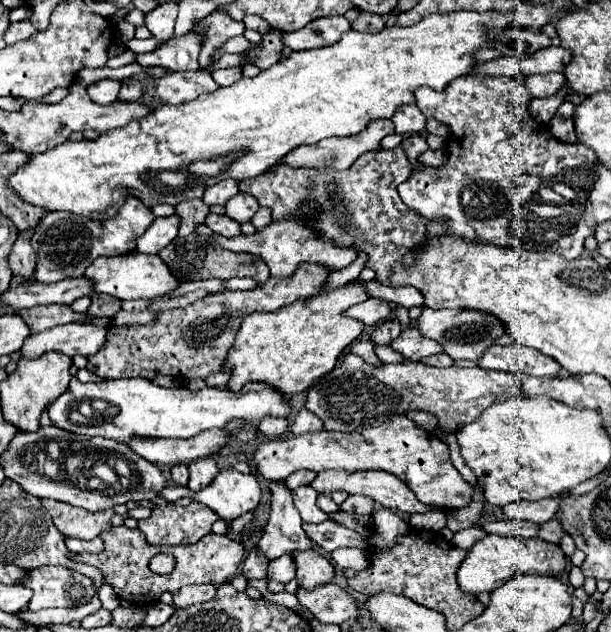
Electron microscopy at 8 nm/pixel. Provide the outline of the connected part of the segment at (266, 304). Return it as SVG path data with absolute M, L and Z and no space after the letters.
M305 263L297 267L297 273L293 273L293 277L287 279L277 279L271 277L269 281L261 283L259 287L251 289L251 291L223 291L223 293L209 293L205 299L195 301L187 307L181 309L171 309L171 311L161 311L159 319L155 323L147 323L147 325L135 325L133 329L113 329L113 333L107 337L103 349L99 353L95 353L93 357L89 357L87 369L99 377L109 377L109 379L121 379L121 377L145 377L145 379L153 379L155 375L171 375L171 377L183 377L183 379L207 379L209 373L215 373L221 369L221 365L225 363L227 351L235 341L235 335L241 327L243 317L247 317L253 311L277 311L281 307L287 307L291 303L295 303L297 299L307 299L307 297L315 297L323 291L327 277L331 273L325 273L325 269L321 269L321 265L313 265L313 263Z

